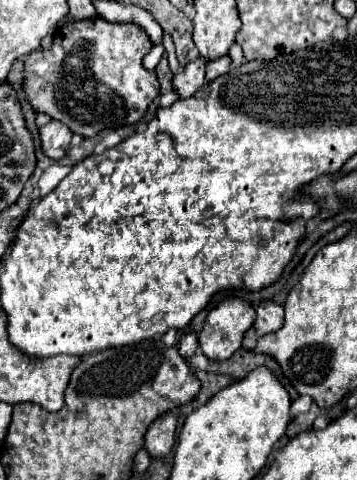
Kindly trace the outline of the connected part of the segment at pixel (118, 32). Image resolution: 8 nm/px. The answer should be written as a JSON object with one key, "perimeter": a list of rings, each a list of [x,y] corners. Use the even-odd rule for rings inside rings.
{"perimeter":[[[95,16],[89,20],[67,22],[55,32],[53,46],[31,52],[25,60],[25,92],[37,112],[49,114],[53,120],[67,124],[75,134],[85,138],[103,130],[115,130],[139,122],[149,104],[159,96],[159,80],[155,70],[143,68],[143,58],[153,48],[149,36],[135,24],[109,24]]]}

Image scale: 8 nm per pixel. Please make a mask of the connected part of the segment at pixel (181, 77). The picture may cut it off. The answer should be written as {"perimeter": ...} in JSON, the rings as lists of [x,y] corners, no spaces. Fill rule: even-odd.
{"perimeter":[[[199,56],[199,58],[195,58],[193,62],[189,62],[189,64],[183,68],[183,72],[175,74],[173,86],[175,86],[175,90],[179,92],[179,98],[189,98],[189,96],[193,96],[193,94],[203,86],[207,62],[209,62],[207,58]]]}

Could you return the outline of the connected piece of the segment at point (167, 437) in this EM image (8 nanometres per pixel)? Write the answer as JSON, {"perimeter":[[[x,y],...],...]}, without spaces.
{"perimeter":[[[167,412],[159,416],[145,434],[145,450],[151,458],[167,456],[175,444],[175,424],[177,424],[177,412]]]}

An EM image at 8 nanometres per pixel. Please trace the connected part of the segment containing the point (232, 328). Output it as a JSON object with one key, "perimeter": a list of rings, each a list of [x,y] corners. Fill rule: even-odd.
{"perimeter":[[[227,298],[209,310],[199,346],[209,360],[227,360],[241,348],[243,334],[253,326],[255,310],[241,298]]]}

